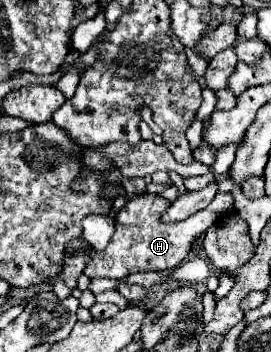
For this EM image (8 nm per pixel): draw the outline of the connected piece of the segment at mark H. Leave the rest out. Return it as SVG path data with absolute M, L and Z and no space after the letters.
M148 193L134 195L130 203L114 215L116 231L106 249L94 251L84 239L76 239L68 243L64 251L76 251L76 249L88 251L88 263L82 271L86 277L124 279L138 271L164 271L164 269L174 271L188 257L190 249L206 233L206 229L212 227L212 223L216 223L220 213L228 213L234 207L234 199L230 193L218 193L216 199L212 199L212 203L206 209L198 211L196 215L190 215L180 223L160 223L164 207L168 207L168 201L160 201Z

